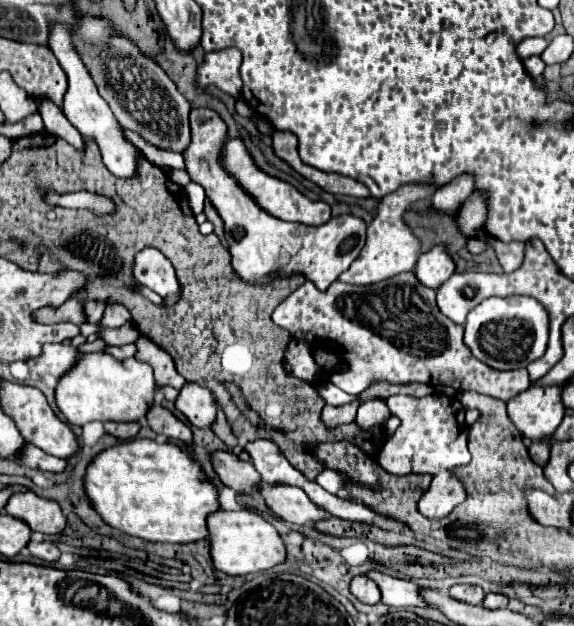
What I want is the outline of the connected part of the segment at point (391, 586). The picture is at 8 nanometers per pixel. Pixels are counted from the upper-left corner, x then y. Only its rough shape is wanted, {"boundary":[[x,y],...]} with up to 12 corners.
{"boundary":[[376,570],[368,572],[382,604],[426,608],[422,586]]}

